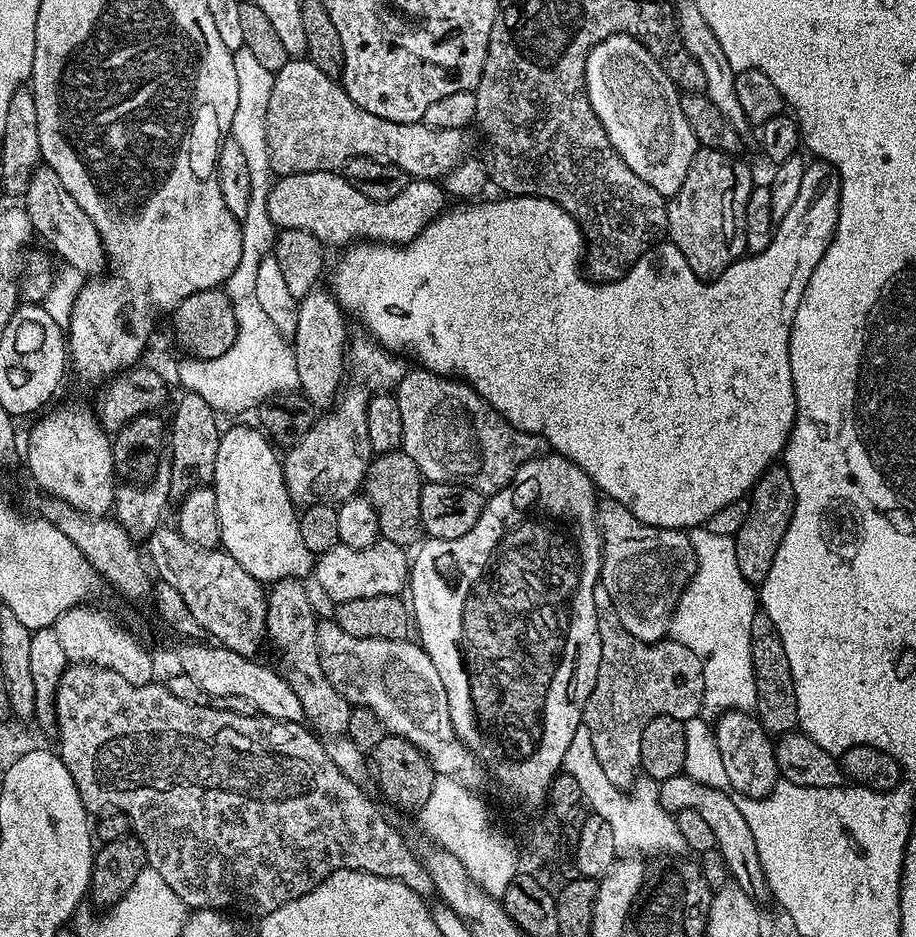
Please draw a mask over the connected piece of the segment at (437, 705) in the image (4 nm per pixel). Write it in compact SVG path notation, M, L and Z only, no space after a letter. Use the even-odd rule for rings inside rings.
M321 623L317 627L318 650L320 651L320 661L322 670L342 694L349 704L372 710L378 714L378 718L383 722L385 729L393 736L401 736L411 742L413 746L428 759L430 766L436 771L437 776L454 778L462 782L468 788L480 790L486 780L486 772L476 755L462 743L458 734L454 730L454 722L450 722L450 706L446 702L446 686L442 686L442 678L438 670L434 670L434 662L430 662L430 654L426 654L419 643L411 639L391 640L390 638L354 638L354 634L346 634L336 623Z

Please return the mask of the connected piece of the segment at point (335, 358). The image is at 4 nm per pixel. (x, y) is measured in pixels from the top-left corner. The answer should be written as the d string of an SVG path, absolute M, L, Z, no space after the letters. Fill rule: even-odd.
M316 286L298 300L298 326L290 338L297 360L299 391L317 409L324 410L335 401L346 379L345 313L329 291Z

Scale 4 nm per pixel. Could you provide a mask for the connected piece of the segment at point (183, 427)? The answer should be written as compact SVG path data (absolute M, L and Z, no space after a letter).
M185 391L182 396L172 412L170 435L166 440L167 451L172 451L172 496L176 498L183 498L190 489L207 485L211 481L222 433L222 425L216 421L218 413L209 402L192 392Z

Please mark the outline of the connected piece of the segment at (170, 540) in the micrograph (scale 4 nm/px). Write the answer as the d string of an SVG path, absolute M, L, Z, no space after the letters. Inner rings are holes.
M172 526L157 528L148 537L146 547L147 559L154 572L156 567L157 577L170 582L170 586L182 594L190 614L198 618L198 626L202 626L209 637L213 636L213 641L243 656L257 655L260 643L266 640L264 619L268 597L263 583L248 574L228 552L194 546Z

